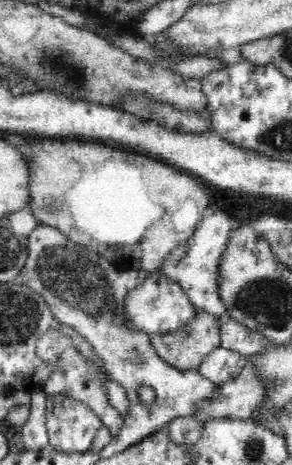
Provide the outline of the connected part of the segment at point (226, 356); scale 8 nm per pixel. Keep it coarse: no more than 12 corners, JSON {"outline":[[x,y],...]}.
{"outline":[[220,347],[197,371],[214,384],[234,380],[248,360]]}

